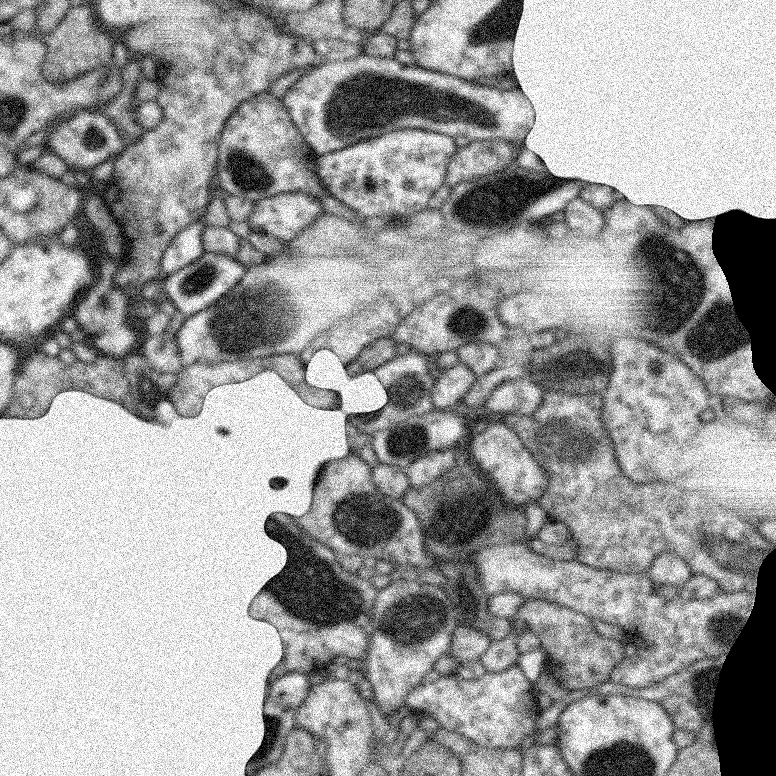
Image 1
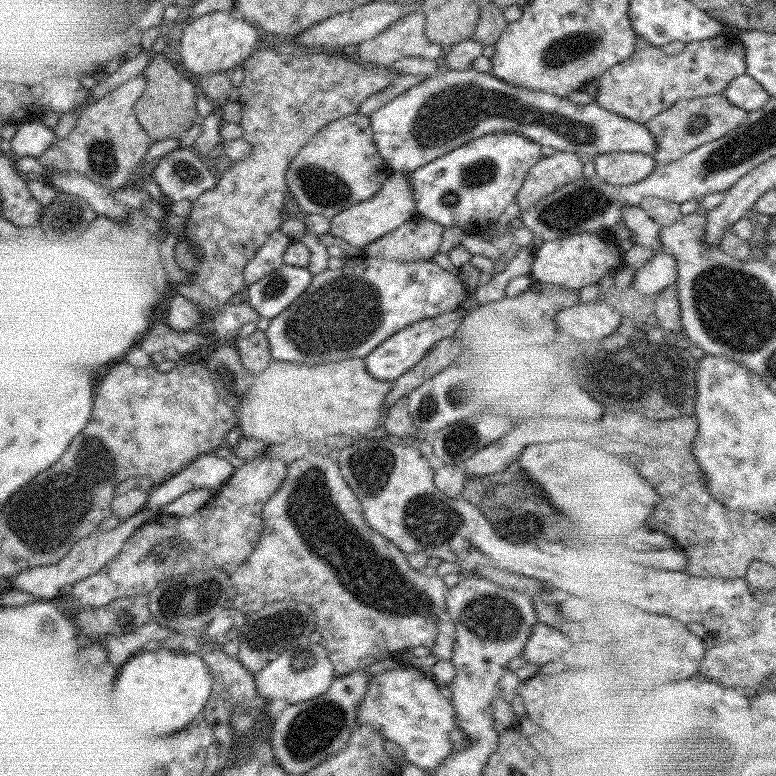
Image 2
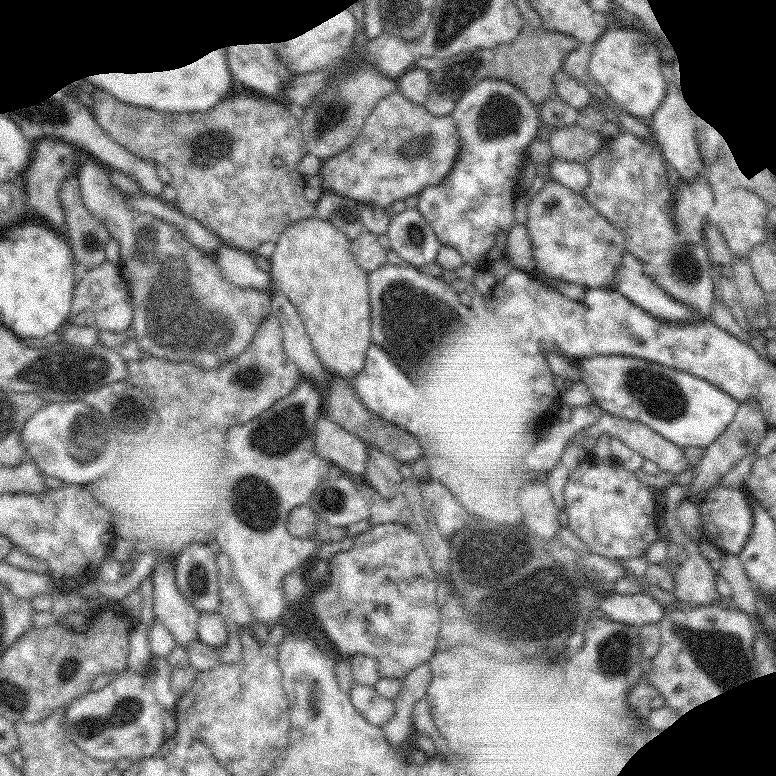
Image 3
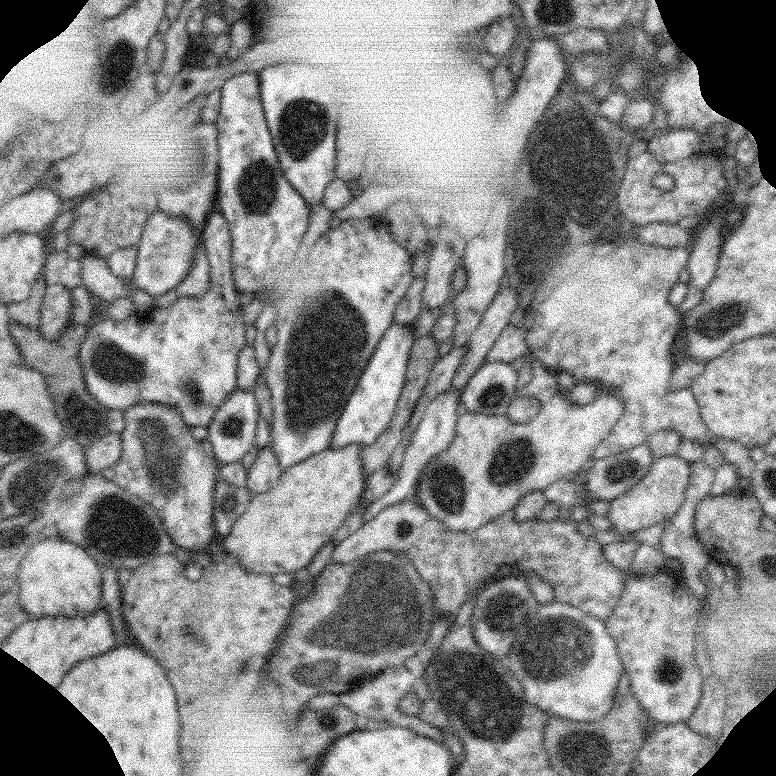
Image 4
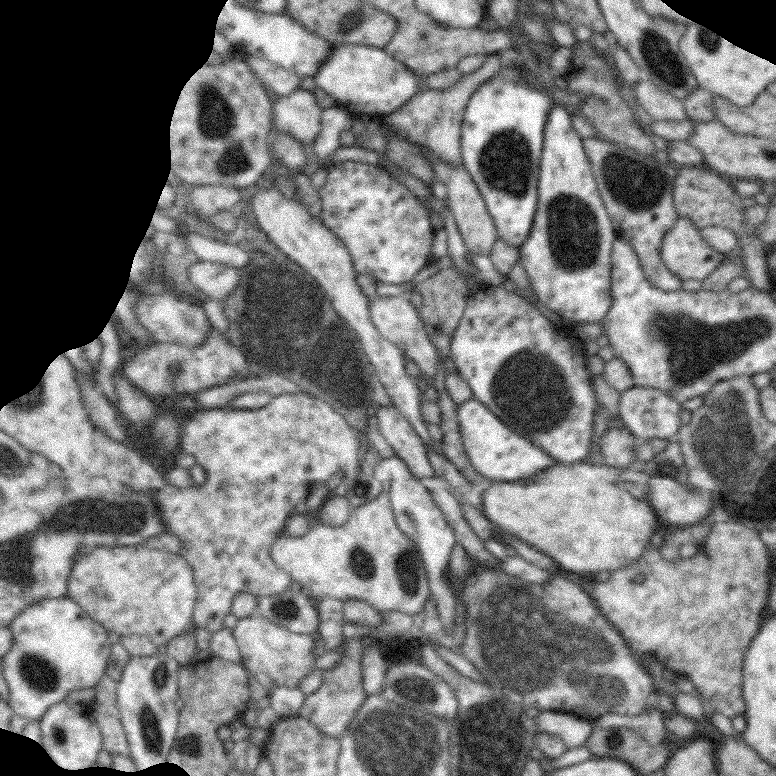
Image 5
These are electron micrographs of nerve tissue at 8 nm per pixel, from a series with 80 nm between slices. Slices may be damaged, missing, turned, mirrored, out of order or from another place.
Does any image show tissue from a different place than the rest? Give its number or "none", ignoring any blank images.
none

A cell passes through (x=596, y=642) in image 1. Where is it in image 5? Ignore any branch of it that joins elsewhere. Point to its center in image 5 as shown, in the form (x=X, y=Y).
(x=133, y=590)

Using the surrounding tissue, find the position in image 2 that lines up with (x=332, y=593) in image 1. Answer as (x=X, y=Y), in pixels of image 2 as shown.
(x=404, y=587)

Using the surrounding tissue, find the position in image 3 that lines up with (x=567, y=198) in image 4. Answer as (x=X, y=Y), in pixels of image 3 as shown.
(x=505, y=591)

